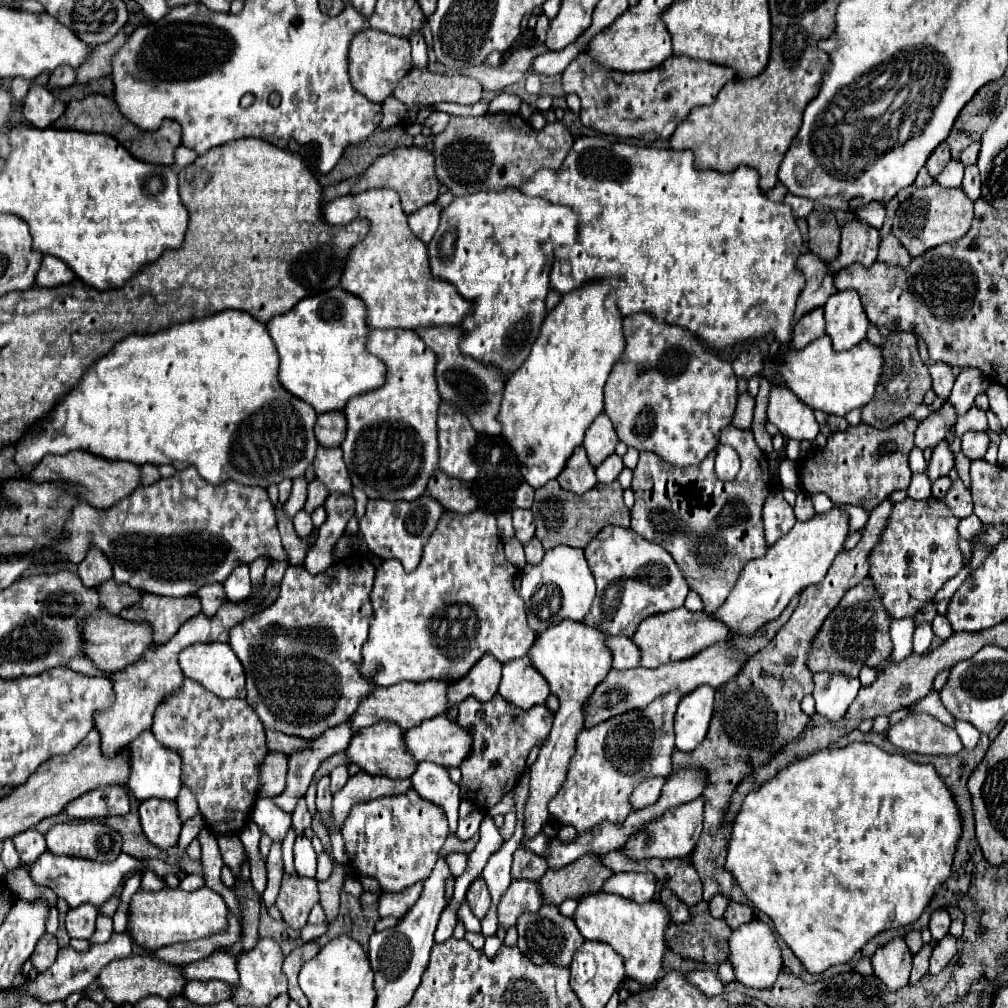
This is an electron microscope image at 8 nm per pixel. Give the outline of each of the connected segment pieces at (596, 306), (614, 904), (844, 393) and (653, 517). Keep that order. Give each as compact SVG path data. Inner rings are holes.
M608 283L604 285L586 285L576 293L568 293L562 301L550 311L542 323L540 337L532 345L532 353L526 363L506 381L500 415L502 423L502 441L512 449L512 453L522 463L524 479L534 487L544 487L550 479L556 479L572 451L582 445L588 425L602 413L604 407L604 383L612 371L616 357L624 351L624 335L620 329L620 313L612 305L612 293L608 293Z
M598 891L598 893L588 893L578 901L572 919L584 939L608 943L614 951L618 951L624 957L628 977L644 985L654 985L658 981L662 971L662 955L666 951L664 929L666 925L670 925L668 909L664 909L664 905L660 905L658 901L640 905L620 895Z
M822 335L804 349L788 349L776 359L776 375L784 381L788 389L808 407L820 409L828 415L844 417L850 409L864 407L876 391L882 373L882 353L880 347L862 341L850 351L836 353L832 349L830 337Z
M738 427L724 429L720 445L734 447L740 457L740 471L730 481L718 479L714 471L716 451L708 453L702 463L684 469L660 459L656 453L642 451L632 481L636 501L630 509L630 527L674 557L690 589L702 597L708 613L714 613L726 601L744 565L768 551L762 529L762 505L770 493L770 477L760 467L760 461L766 461L766 457L756 445L752 431ZM698 551L708 551L708 557L718 555L720 561L716 565L704 563Z

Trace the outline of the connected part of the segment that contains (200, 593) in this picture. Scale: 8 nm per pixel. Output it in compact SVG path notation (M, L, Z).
M216 583L204 585L204 587L200 587L200 589L196 591L196 597L198 597L200 603L202 603L202 613L204 613L206 617L212 617L212 615L220 609L220 605L224 603L224 601L222 601L222 597L224 597L224 587L222 587L222 585L216 585Z

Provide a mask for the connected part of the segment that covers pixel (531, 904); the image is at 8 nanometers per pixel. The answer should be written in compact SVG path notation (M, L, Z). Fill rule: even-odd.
M512 881L510 889L502 897L498 905L498 921L506 929L516 925L516 917L520 913L536 913L542 907L542 893L540 893L540 883L538 881Z

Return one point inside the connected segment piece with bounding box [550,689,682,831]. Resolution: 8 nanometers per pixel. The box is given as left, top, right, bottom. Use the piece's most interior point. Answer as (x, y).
(604, 769)

